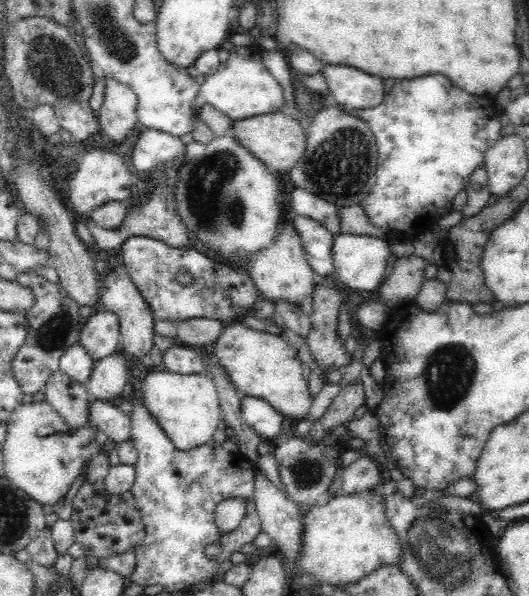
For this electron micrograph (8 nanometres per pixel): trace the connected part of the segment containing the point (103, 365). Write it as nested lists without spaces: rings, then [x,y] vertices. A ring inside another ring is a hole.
[[[122,351],[96,360],[92,374],[85,385],[90,398],[117,403],[127,398],[122,392],[130,378],[128,376],[129,361]]]

